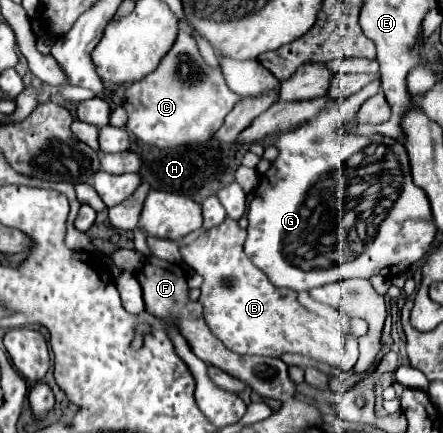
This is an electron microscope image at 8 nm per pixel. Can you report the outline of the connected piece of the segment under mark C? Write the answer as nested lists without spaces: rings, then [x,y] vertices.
[[[180,29],[174,47],[164,55],[164,59],[160,61],[156,71],[148,73],[144,79],[132,83],[124,91],[124,95],[120,99],[120,105],[128,113],[126,129],[130,133],[134,133],[140,141],[144,141],[148,145],[156,145],[160,149],[166,149],[166,147],[178,147],[178,145],[208,141],[224,125],[224,117],[232,111],[232,107],[238,99],[240,99],[240,95],[236,95],[234,91],[228,89],[220,69],[210,67],[202,59],[202,55],[198,51],[198,45],[196,45],[196,39],[190,33]]]

